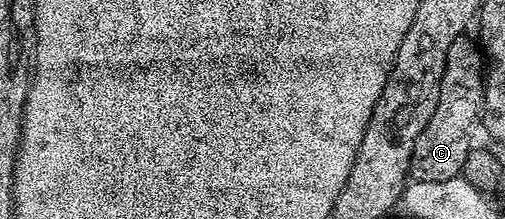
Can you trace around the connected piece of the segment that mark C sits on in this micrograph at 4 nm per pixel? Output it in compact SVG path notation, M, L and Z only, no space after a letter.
M469 37L452 41L446 51L444 77L440 77L440 97L428 125L416 137L410 158L409 178L414 181L457 179L464 169L464 159L472 148L470 130L479 122L484 94L484 55L479 44Z

